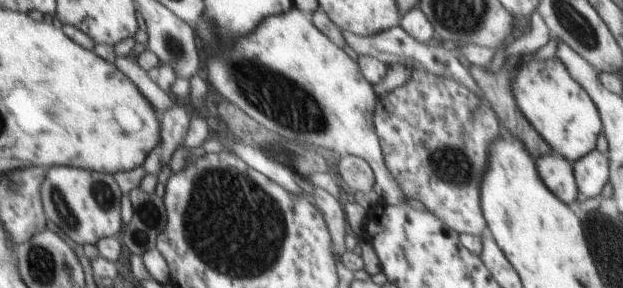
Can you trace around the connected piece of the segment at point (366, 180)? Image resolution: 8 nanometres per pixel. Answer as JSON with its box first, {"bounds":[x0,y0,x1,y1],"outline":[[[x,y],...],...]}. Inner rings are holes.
{"bounds":[338,155,374,192],"outline":[[[344,155],[339,162],[338,181],[348,191],[369,192],[374,188],[374,172],[369,163],[357,155]]]}

